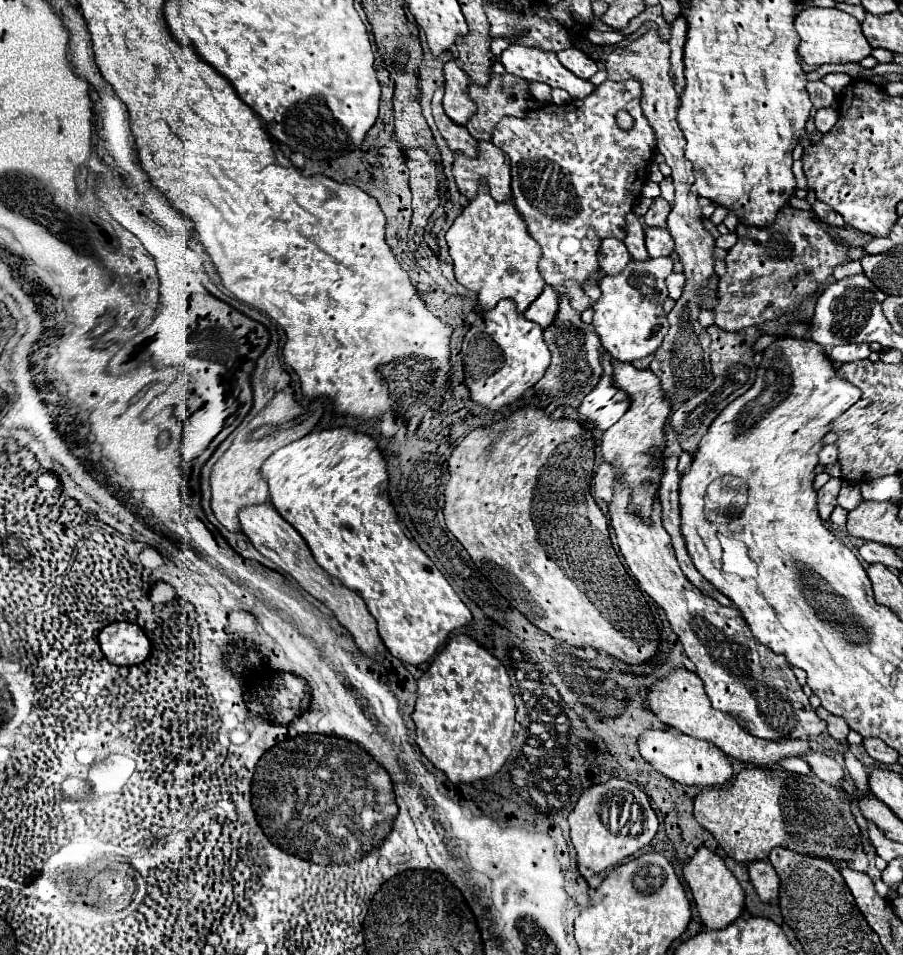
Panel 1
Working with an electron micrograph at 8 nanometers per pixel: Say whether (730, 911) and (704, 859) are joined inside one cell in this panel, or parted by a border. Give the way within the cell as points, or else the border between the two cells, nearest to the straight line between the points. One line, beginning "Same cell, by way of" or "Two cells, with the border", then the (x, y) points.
Same cell, by way of (692, 871)

